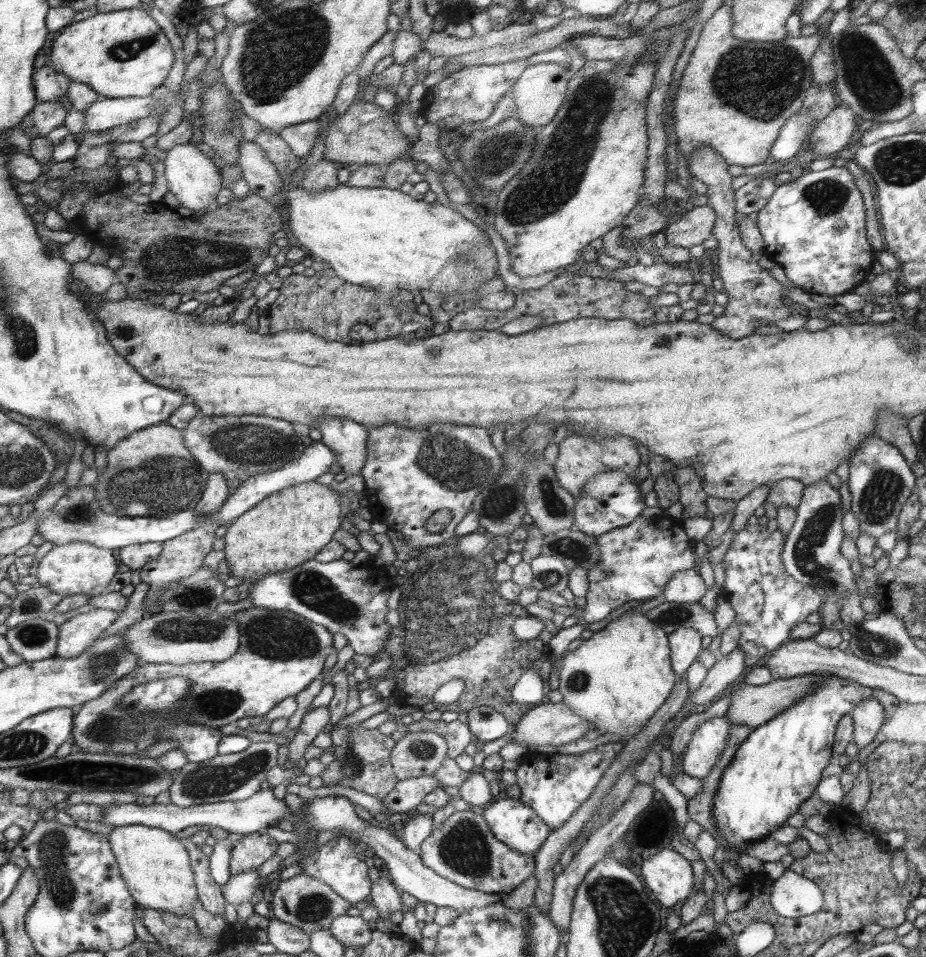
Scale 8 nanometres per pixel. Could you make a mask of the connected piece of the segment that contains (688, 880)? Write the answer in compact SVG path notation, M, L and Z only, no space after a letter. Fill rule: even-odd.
M671 846L654 851L654 856L644 860L640 868L644 884L648 885L652 894L656 894L656 901L665 909L674 907L690 896L694 886L690 861L674 852Z

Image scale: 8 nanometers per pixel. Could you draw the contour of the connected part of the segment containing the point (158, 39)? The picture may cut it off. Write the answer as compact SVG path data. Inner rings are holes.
M140 6L74 21L53 41L48 61L71 81L87 84L106 98L144 98L161 87L170 74L174 50L160 25Z

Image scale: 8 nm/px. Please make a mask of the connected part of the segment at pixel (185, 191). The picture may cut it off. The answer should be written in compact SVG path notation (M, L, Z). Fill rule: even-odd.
M178 144L166 151L164 158L164 176L168 181L169 192L176 195L178 201L186 207L195 212L206 212L210 206L214 206L214 200L222 188L222 178L218 174L218 168L214 166L214 162L204 156L196 146L188 144Z

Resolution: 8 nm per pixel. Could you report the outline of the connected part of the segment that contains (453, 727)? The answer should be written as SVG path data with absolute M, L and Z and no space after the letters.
M426 718L406 723L408 732L432 731L436 732L444 739L449 746L447 755L456 759L456 756L465 754L466 746L472 742L472 732L468 728L468 723L461 722L459 719L452 722L445 722L442 719L437 721L426 720Z

